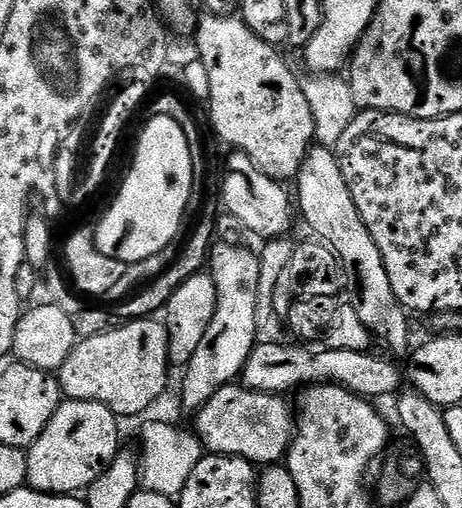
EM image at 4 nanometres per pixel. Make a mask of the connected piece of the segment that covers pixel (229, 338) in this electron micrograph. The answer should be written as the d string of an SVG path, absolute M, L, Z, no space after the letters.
M217 245L210 255L210 273L216 286L216 311L198 352L183 367L184 383L180 386L180 402L189 412L202 407L224 386L233 385L241 377L250 354L258 343L258 288L260 260L255 253L240 246Z

